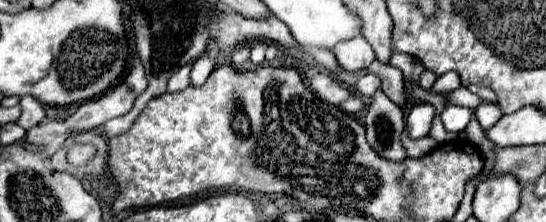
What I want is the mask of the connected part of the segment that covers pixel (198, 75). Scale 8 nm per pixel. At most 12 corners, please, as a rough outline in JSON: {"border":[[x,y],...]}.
{"border":[[210,41],[210,53],[194,61],[190,85],[200,87],[216,61],[218,45]]}

